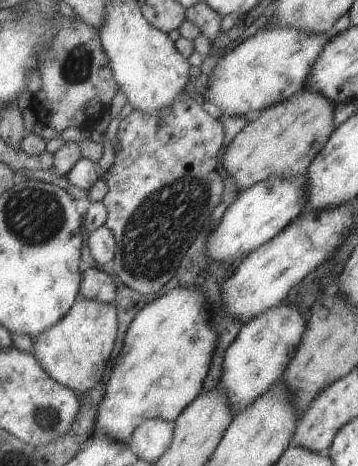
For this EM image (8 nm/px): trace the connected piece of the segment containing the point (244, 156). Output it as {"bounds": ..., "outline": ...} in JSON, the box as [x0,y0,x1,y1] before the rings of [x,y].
{"bounds":[220,90,336,191],"outline":[[[301,90],[282,102],[262,109],[254,121],[247,122],[236,133],[220,159],[237,191],[243,191],[271,175],[303,176],[312,157],[319,153],[335,129],[332,122],[336,107],[319,93]]]}

